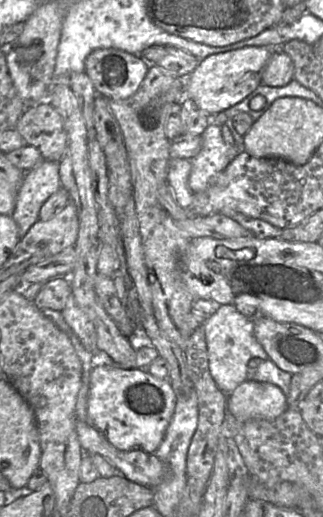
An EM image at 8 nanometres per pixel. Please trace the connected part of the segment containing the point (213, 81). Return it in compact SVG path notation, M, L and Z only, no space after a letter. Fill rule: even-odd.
M250 46L210 55L200 60L184 79L184 95L192 98L208 115L223 112L242 101L261 84L261 74L273 52L278 49Z

